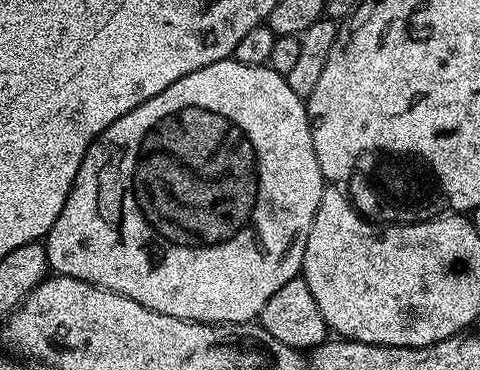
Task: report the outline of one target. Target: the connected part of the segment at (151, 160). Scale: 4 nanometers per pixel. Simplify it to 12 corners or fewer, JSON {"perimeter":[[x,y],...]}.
{"perimeter":[[231,57],[118,116],[59,277],[259,319],[325,185],[305,99]]}

